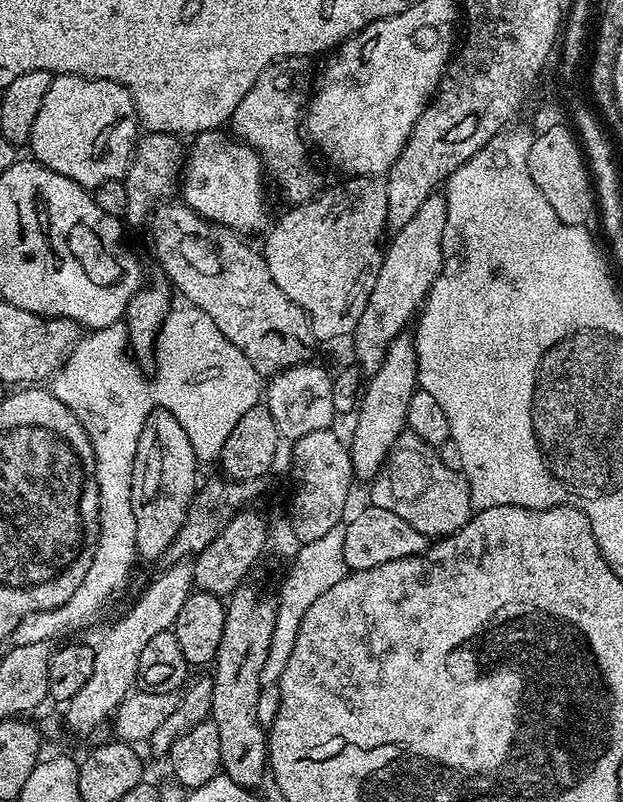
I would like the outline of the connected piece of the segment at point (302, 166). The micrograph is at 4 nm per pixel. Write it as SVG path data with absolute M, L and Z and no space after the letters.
M266 70L258 78L258 82L254 82L250 90L246 90L242 102L238 102L232 115L230 132L237 140L243 140L256 151L271 183L273 180L280 187L281 194L289 200L287 203L295 206L315 198L321 191L322 183L320 184L319 174L312 169L312 164L308 161L309 149L302 139L302 109L306 104L305 97L300 97L288 88L276 88L274 73L275 71Z

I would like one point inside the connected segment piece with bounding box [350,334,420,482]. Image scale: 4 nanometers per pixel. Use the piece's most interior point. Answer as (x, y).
(381, 417)

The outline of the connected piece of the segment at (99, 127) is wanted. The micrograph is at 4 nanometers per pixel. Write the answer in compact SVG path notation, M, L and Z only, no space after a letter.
M56 74L50 82L50 90L46 90L46 98L42 98L38 118L34 118L34 130L30 130L27 147L32 148L31 159L91 190L102 182L123 180L127 176L137 139L136 107L130 94L118 82Z

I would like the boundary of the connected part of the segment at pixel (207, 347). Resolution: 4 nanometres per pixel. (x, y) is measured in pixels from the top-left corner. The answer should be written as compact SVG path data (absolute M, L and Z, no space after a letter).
M191 306L183 307L173 307L160 328L154 369L156 377L152 384L130 355L128 330L123 323L97 328L77 340L64 365L51 377L52 395L75 414L78 422L82 422L94 446L96 481L100 491L100 537L90 562L84 604L69 602L24 616L11 634L12 644L30 646L30 642L52 642L55 636L78 631L99 614L100 607L131 572L132 563L137 563L132 513L134 454L138 450L142 426L157 406L184 404L184 429L194 446L197 461L216 462L220 459L222 446L226 446L226 438L230 438L230 430L238 426L238 418L261 403L262 378L254 366L250 366L250 358L246 358L246 354L226 339L214 322L210 322L210 314Z

